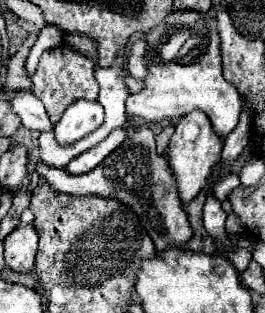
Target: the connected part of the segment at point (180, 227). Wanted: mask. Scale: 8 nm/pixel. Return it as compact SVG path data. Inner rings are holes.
M149 126L135 128L133 134L125 138L125 144L121 144L121 148L113 150L97 168L93 168L87 174L73 176L61 168L53 168L43 162L37 162L35 172L41 178L45 178L51 188L55 188L57 192L63 192L63 194L73 194L73 196L93 194L93 196L101 196L101 198L121 200L127 208L131 208L145 222L147 234L151 236L157 252L165 250L169 244L181 246L191 238L191 226L187 224L187 214L179 206L181 202L177 198L175 178L169 170L167 160L161 154L157 154L157 150L155 150L155 134L151 132ZM157 184L163 184L167 188L167 192L159 200L153 198L153 194L151 194L151 188Z

